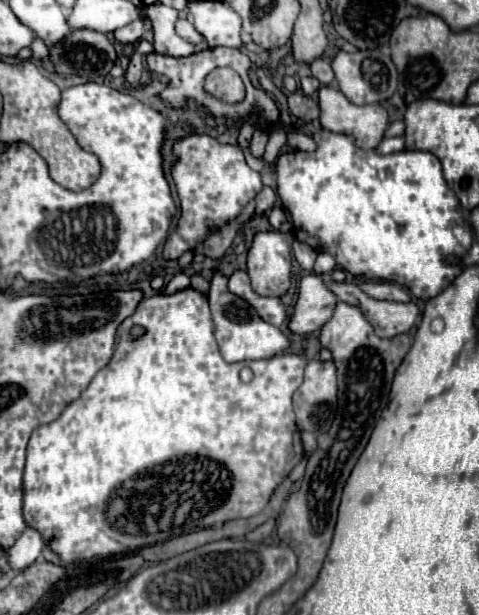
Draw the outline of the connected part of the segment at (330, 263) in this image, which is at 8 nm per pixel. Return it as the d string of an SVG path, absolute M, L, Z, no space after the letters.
M320 252L318 258L316 258L316 264L314 264L314 272L316 274L328 274L336 268L336 260L330 256L330 254L324 254Z

